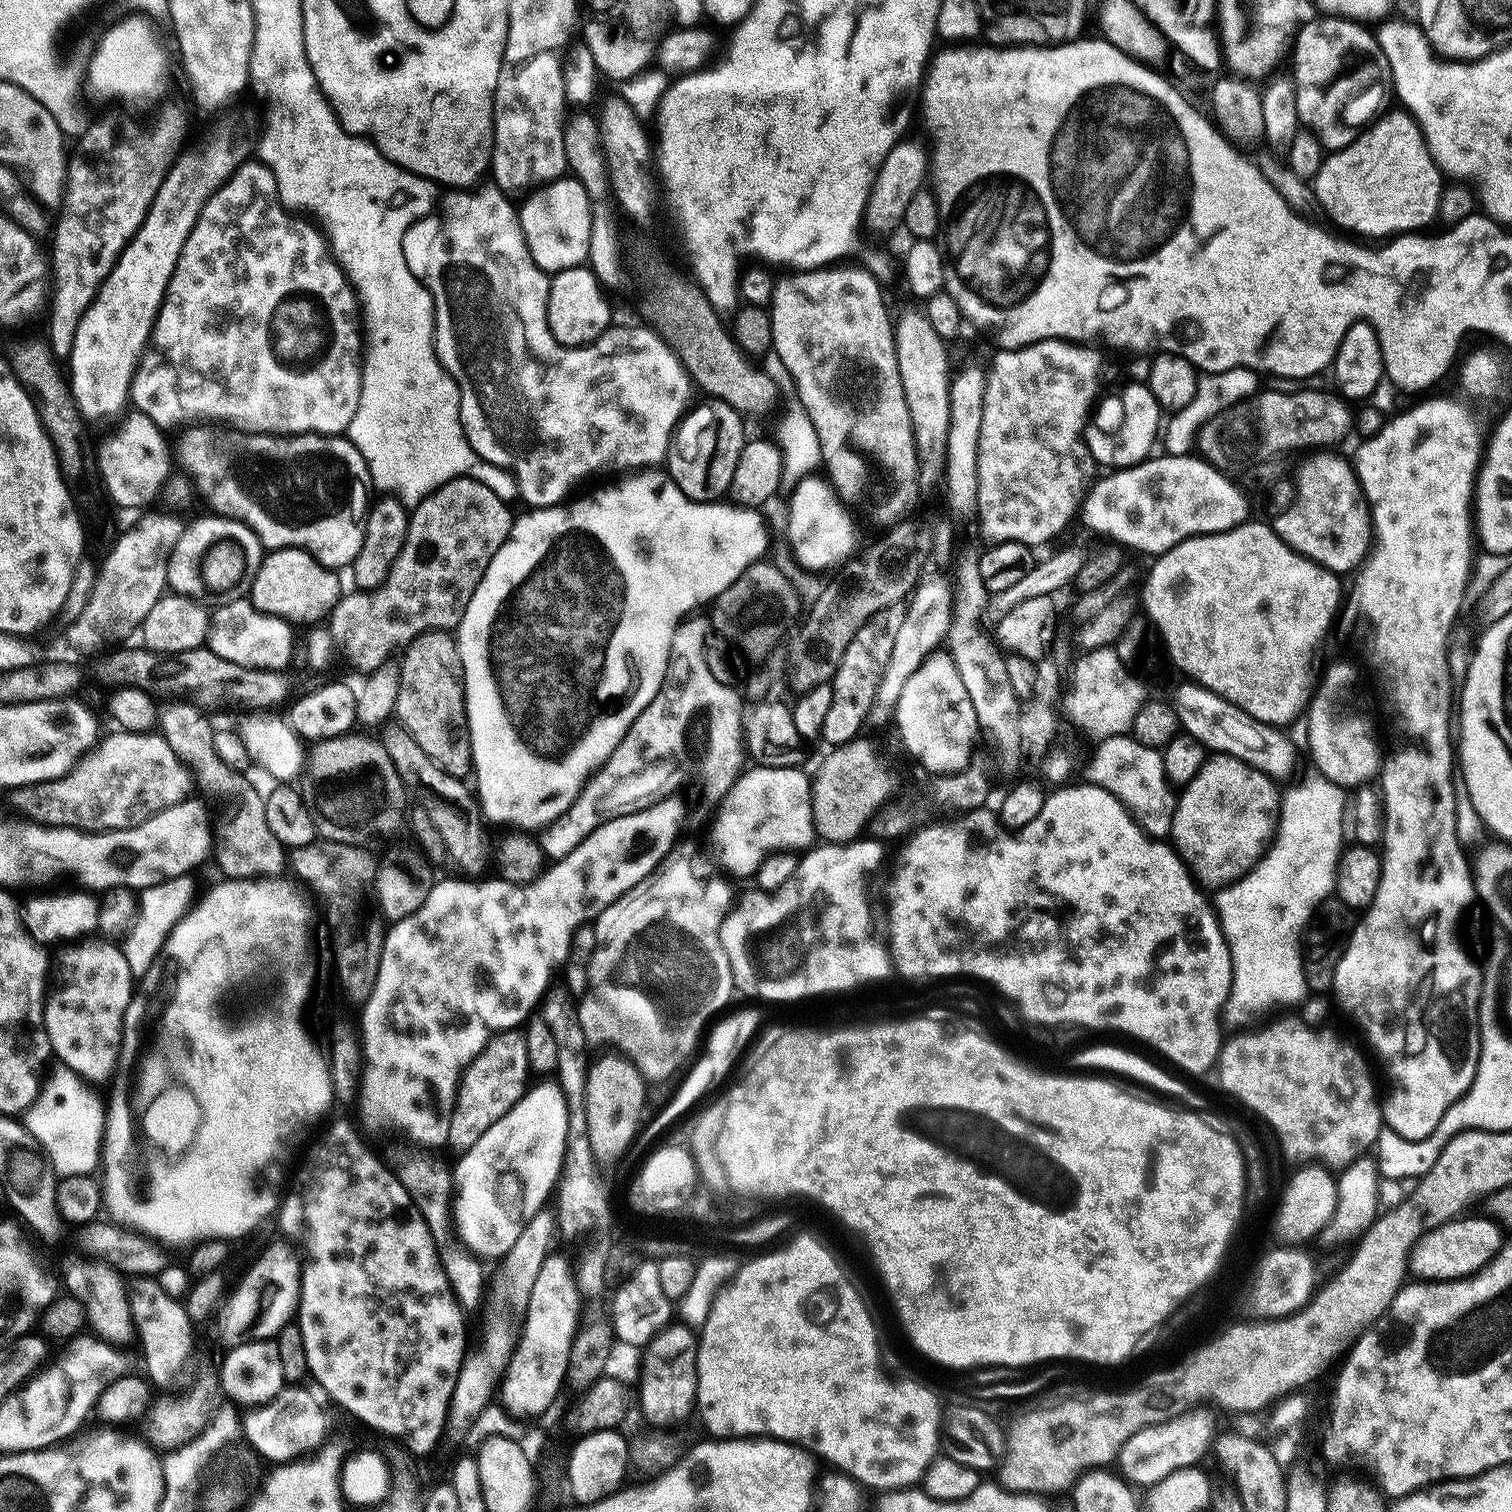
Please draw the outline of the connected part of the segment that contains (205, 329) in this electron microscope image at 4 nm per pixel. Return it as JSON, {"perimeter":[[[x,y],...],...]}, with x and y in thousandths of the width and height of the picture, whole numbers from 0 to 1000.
{"perimeter":[[[171,105],[162,106],[161,109],[156,112],[155,115],[138,131],[136,136],[134,136],[131,147],[128,147],[126,157],[123,157],[123,163],[120,163],[120,168],[118,168],[115,181],[112,181],[112,187],[108,192],[108,199],[106,200],[103,212],[101,214],[99,227],[87,249],[86,265],[89,272],[97,274],[108,284],[111,284],[113,280],[120,282],[124,279],[153,279],[171,286],[225,287],[229,284],[237,271],[239,243],[239,207],[237,196],[220,169],[215,154],[208,147],[194,142],[185,134],[179,112]]]}

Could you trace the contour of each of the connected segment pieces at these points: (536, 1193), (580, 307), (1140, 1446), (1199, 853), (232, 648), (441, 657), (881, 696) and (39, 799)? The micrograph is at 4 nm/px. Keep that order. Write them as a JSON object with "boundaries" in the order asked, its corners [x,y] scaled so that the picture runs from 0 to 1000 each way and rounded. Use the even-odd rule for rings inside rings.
{"boundaries":[[[[367,714],[354,716],[311,761],[304,763],[304,768],[300,770],[298,809],[308,825],[319,833],[333,833],[346,812],[363,796],[370,780],[374,757],[374,729]]],[[[391,177],[375,177],[367,181],[362,189],[362,215],[369,227],[376,230],[392,229],[406,212],[406,204],[399,196],[398,188]]],[[[792,930],[787,934],[777,937],[776,939],[761,942],[753,946],[753,948],[750,948],[750,951],[747,951],[742,956],[739,964],[740,976],[749,983],[767,980],[769,978],[771,978],[771,975],[776,975],[776,972],[793,969],[794,965],[798,960],[800,962],[805,950],[804,937],[799,930]]],[[[806,499],[800,499],[795,509],[790,512],[786,519],[782,519],[776,536],[774,556],[786,576],[797,588],[806,589],[817,585],[828,576],[833,567],[838,563],[839,559],[844,552],[844,546],[847,544],[848,524],[844,520],[845,517],[835,509],[830,509],[817,501]]],[[[162,396],[140,403],[136,428],[149,438],[157,438],[157,440],[188,443],[193,437],[193,417],[191,411],[171,404],[166,396]]],[[[296,417],[279,419],[266,431],[265,455],[261,473],[279,496],[298,513],[309,514],[313,510],[313,490],[308,466],[307,443],[301,420]]],[[[616,384],[616,386],[611,386],[611,389],[606,387],[600,397],[597,415],[594,417],[594,422],[591,422],[589,438],[586,438],[586,443],[583,446],[574,473],[577,479],[591,473],[594,462],[597,459],[597,454],[599,454],[602,446],[604,446],[604,443],[607,443],[607,440],[610,440],[610,438],[621,429],[619,429],[621,426],[622,428],[625,425],[626,419],[624,417],[624,413],[630,413],[630,392],[624,392],[624,389],[619,386],[619,384]]],[[[81,483],[75,483],[75,487],[71,487],[65,490],[60,497],[56,497],[53,503],[47,508],[42,513],[39,513],[38,516],[31,516],[27,519],[18,519],[16,521],[7,522],[8,532],[11,534],[13,539],[16,541],[21,541],[24,545],[28,545],[32,548],[52,548],[54,550],[75,550],[75,549],[81,549],[81,548],[88,548],[94,544],[97,544],[97,541],[99,541],[102,538],[104,538],[108,534],[115,533],[118,530],[125,528],[126,524],[128,523],[128,517],[124,507],[118,501],[118,499],[115,499],[115,496],[112,496],[112,493],[109,491],[108,486],[101,485],[100,484],[83,484]]]]}

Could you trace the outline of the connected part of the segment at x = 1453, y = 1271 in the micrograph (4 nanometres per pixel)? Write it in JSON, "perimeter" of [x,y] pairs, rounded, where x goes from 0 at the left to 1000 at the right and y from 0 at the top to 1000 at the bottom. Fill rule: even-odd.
{"perimeter":[[[981,803],[970,804],[952,810],[938,819],[937,823],[931,829],[931,841],[937,847],[967,847],[969,844],[974,844],[979,839],[982,839],[992,829],[992,810]]]}

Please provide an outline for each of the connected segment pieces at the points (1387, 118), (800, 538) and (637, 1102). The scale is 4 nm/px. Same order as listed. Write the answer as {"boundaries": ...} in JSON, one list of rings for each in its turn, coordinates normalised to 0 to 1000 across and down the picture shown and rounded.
{"boundaries":[[[[925,73],[918,74],[911,82],[903,84],[890,97],[879,100],[872,112],[870,134],[892,153],[920,157],[944,151],[942,150],[950,145],[956,120],[937,79]]],[[[542,313],[532,315],[526,319],[524,323],[526,323],[524,324],[524,329],[521,332],[521,357],[524,359],[524,364],[526,364],[527,370],[531,374],[530,375],[533,377],[542,377],[541,376],[548,376],[550,373],[555,374],[556,372],[560,371],[565,365],[563,341],[564,339],[554,328],[553,323]]],[[[409,697],[405,698],[398,698],[396,701],[392,700],[389,705],[389,712],[388,713],[388,742],[390,747],[390,761],[395,768],[405,767],[412,765],[418,759],[421,749],[425,746],[423,737],[426,735],[426,719],[427,715],[423,711],[423,708],[420,706],[415,699]]]]}

